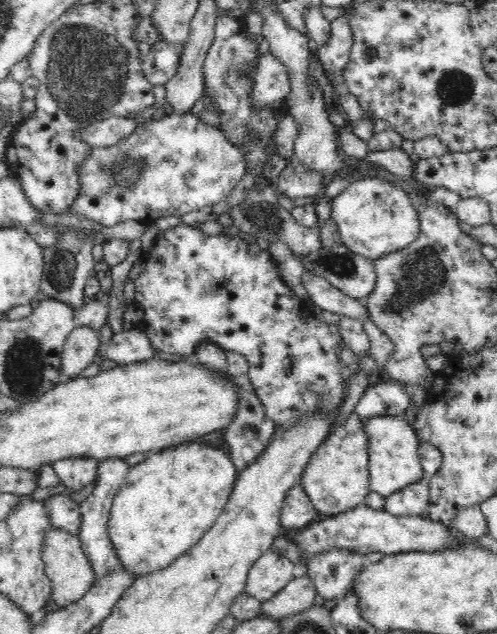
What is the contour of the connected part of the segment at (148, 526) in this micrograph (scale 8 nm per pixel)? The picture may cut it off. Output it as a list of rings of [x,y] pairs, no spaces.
[[[191,441],[181,449],[165,448],[129,468],[119,493],[114,497],[108,519],[108,533],[119,562],[134,577],[141,577],[173,564],[199,541],[223,513],[233,491],[238,469],[225,451]]]

